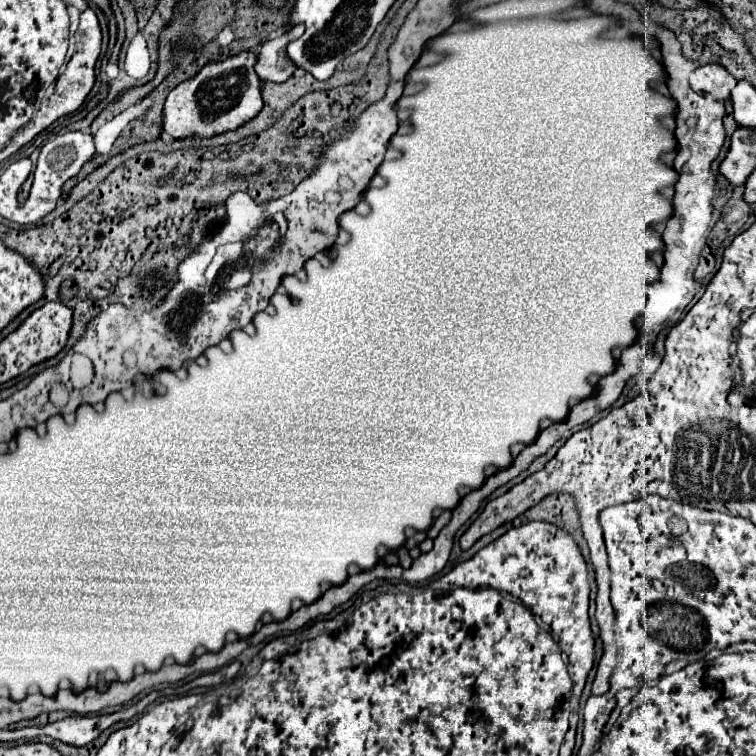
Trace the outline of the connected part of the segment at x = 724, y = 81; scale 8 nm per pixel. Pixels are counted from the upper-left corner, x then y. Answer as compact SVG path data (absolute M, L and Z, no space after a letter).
M710 63L710 65L698 67L690 77L692 89L706 91L716 101L726 101L730 97L730 91L734 89L734 85L736 85L736 79L720 63Z

